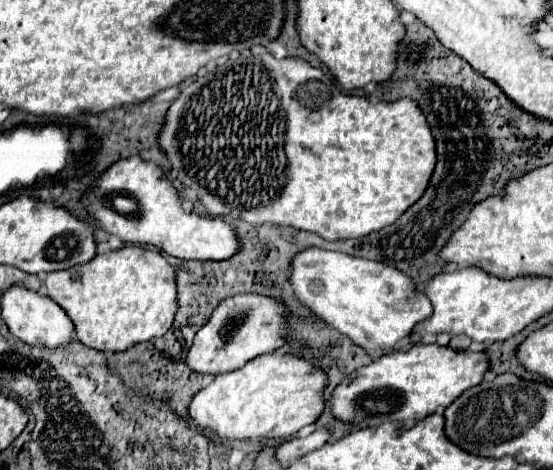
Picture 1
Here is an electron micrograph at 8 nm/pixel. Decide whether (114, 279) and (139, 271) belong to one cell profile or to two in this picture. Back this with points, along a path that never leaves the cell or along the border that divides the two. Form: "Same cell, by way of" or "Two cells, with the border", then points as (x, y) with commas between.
Same cell, by way of (132, 262)

